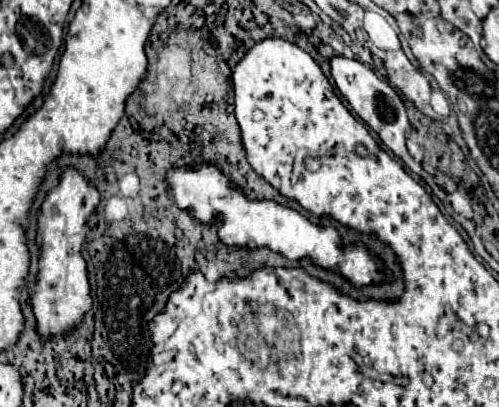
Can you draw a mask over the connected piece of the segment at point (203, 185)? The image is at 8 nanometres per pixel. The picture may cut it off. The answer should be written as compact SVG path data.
M203 163L197 169L171 169L167 173L171 195L175 203L181 209L193 209L193 217L197 217L201 223L209 225L213 217L219 213L223 215L223 223L219 227L219 239L227 245L247 245L251 249L255 247L269 247L277 253L283 253L287 259L301 259L309 255L317 265L333 269L347 277L355 285L367 285L381 281L381 261L371 257L369 251L363 245L357 247L339 247L341 237L337 229L333 227L317 227L301 213L281 207L275 201L247 201L243 191L235 189L229 179L211 163Z

